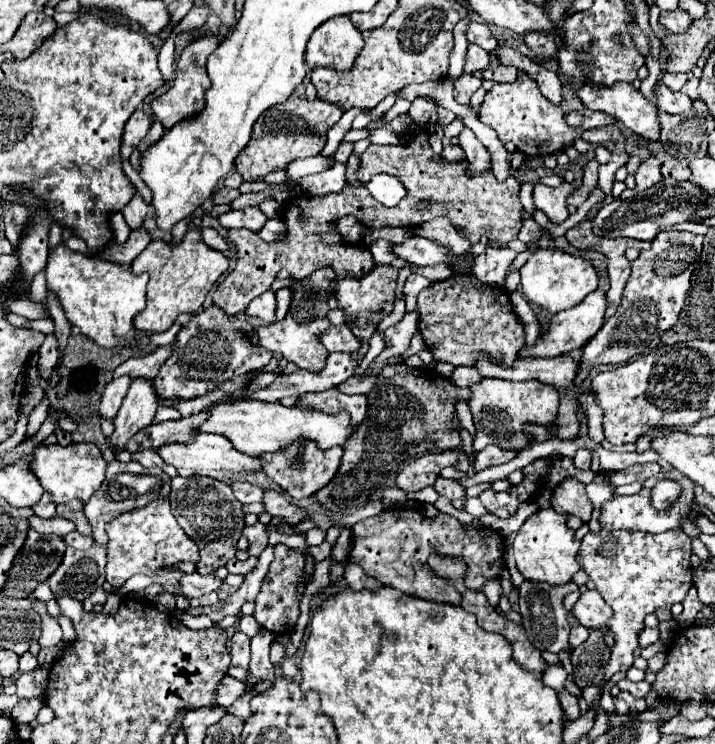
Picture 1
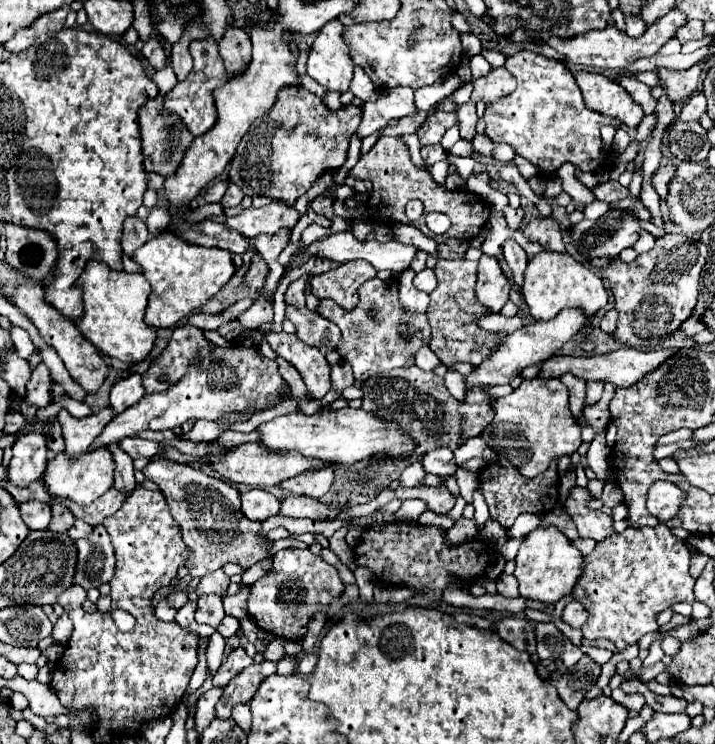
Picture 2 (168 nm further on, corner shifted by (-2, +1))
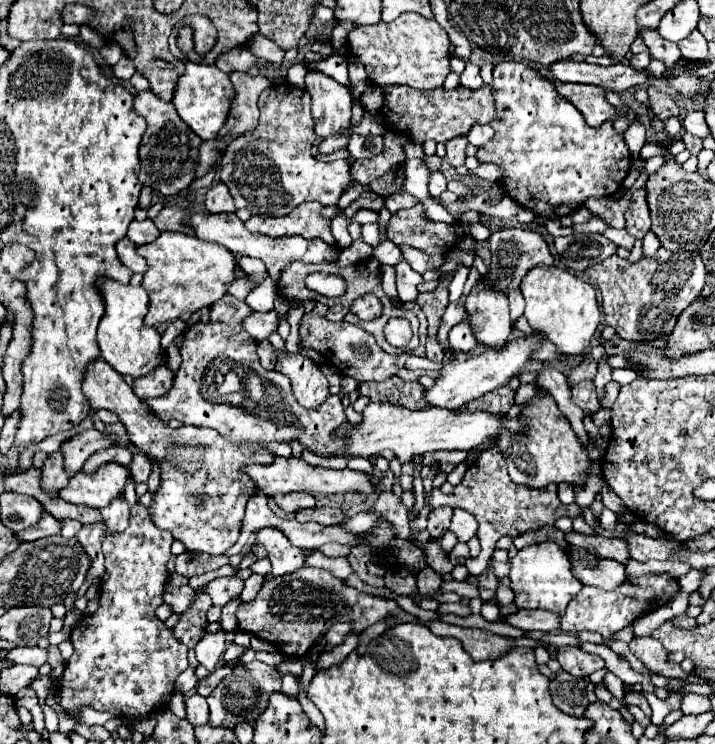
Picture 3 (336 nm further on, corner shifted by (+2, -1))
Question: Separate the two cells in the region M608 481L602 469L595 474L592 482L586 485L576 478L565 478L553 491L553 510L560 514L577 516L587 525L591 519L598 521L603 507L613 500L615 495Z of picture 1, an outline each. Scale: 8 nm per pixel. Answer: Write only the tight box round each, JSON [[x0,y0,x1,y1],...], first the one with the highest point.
[[585,469,615,521],[553,478,593,524]]

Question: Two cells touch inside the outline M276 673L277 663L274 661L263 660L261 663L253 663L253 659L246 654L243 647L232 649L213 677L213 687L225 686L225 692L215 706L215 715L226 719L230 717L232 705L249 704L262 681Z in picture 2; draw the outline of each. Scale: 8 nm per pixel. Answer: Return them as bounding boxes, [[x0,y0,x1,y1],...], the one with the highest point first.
[[213,646,253,687],[215,660,277,717]]

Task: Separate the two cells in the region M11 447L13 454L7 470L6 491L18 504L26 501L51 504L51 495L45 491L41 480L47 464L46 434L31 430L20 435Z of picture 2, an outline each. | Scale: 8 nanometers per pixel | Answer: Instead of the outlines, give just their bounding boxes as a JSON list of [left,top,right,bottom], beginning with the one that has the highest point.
[[7,430,47,488],[5,480,52,504]]

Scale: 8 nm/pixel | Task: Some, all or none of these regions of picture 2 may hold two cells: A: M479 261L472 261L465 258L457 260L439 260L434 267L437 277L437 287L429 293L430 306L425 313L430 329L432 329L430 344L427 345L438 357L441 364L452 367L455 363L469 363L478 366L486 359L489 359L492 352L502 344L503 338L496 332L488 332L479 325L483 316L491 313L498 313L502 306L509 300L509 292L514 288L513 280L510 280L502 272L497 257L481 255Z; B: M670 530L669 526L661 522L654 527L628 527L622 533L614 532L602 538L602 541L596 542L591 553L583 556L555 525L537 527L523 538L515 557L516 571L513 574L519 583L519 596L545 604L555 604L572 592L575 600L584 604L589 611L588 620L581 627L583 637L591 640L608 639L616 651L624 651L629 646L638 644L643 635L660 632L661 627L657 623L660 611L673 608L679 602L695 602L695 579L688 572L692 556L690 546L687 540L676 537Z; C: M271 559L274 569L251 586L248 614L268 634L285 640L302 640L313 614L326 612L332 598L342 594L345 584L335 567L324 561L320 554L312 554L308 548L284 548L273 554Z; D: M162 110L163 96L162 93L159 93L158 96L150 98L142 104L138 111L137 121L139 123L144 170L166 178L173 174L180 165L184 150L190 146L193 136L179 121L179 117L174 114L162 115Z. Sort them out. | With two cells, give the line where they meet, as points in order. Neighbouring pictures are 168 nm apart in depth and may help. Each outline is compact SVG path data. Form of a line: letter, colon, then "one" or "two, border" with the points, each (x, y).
A: two, border (477, 261), (476, 298), (491, 312)
B: two, border (583, 556), (578, 574), (572, 592)
C: one
D: one

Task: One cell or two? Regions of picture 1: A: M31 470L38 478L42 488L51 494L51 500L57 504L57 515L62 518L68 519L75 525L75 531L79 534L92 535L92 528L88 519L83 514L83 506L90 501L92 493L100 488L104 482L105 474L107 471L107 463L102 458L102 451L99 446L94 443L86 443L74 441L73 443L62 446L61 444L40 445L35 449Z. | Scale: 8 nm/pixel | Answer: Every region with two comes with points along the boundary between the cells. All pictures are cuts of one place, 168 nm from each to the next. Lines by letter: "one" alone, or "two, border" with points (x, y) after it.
A: two, border (84, 504), (79, 499), (74, 498), (57, 505)

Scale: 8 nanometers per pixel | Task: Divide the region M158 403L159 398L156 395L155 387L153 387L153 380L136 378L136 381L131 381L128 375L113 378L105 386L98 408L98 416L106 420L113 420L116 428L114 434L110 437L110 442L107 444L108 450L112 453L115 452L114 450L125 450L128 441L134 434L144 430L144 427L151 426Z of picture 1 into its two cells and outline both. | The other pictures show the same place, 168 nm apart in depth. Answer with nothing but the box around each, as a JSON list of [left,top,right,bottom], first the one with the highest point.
[[98,375,131,420],[107,378,158,453]]

